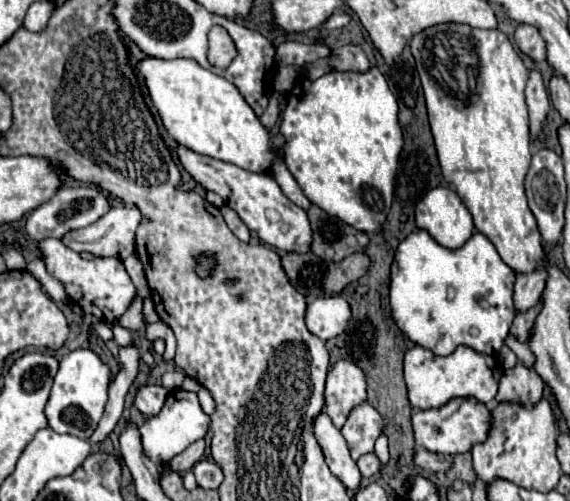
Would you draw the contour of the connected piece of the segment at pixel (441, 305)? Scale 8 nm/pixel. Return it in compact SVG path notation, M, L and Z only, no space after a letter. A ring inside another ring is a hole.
M418 230L398 244L390 278L392 316L414 344L438 356L452 354L460 344L480 354L496 356L504 346L516 316L516 274L502 262L484 234L474 232L462 248L448 250Z

